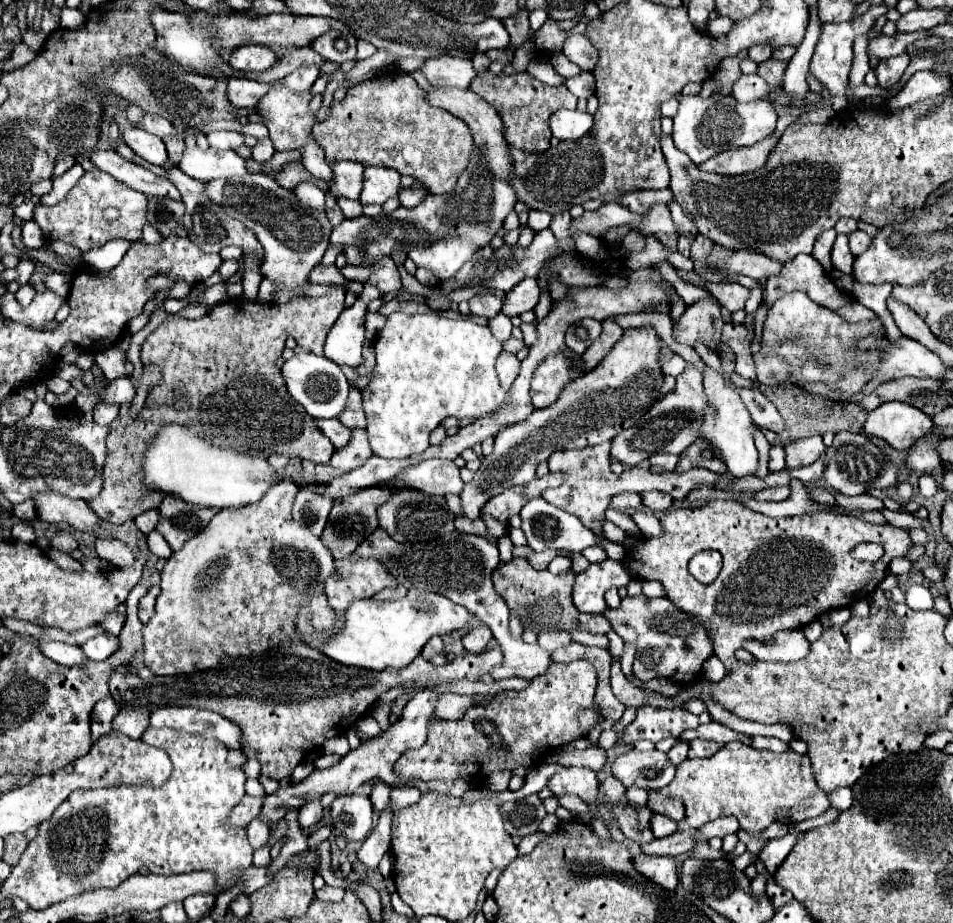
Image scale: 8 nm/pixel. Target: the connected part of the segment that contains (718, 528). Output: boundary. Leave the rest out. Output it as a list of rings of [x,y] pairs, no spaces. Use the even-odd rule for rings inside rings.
[[[712,499],[706,505],[696,509],[668,511],[660,521],[662,521],[664,533],[660,537],[642,539],[636,551],[628,551],[624,565],[638,579],[660,581],[666,589],[666,597],[674,601],[674,605],[702,619],[706,629],[710,629],[708,633],[714,645],[714,655],[724,663],[728,671],[736,663],[734,651],[742,649],[742,643],[746,639],[768,641],[776,631],[800,629],[810,621],[818,619],[824,611],[850,607],[856,601],[870,597],[874,589],[880,585],[880,581],[888,575],[890,561],[896,557],[906,557],[908,549],[914,545],[908,529],[900,529],[890,523],[872,525],[858,517],[838,515],[832,511],[820,511],[820,513],[802,515],[802,517],[772,519],[768,515],[762,515],[744,507],[738,501],[728,501],[728,499]],[[858,543],[882,545],[884,547],[882,559],[876,561],[874,565],[852,559],[850,551]],[[704,549],[716,549],[722,553],[722,559],[724,559],[720,575],[708,585],[702,585],[688,573],[688,557],[694,557]]]

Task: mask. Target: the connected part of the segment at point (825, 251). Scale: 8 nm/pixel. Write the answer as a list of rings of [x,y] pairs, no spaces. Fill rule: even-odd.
[[[828,229],[824,231],[816,243],[814,243],[814,259],[820,261],[820,265],[830,273],[832,271],[832,261],[830,261],[830,251],[832,251],[832,245],[834,245],[834,239],[836,239],[836,231],[834,229]]]

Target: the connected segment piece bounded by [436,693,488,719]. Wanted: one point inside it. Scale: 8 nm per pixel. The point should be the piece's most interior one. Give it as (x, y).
(451, 706)

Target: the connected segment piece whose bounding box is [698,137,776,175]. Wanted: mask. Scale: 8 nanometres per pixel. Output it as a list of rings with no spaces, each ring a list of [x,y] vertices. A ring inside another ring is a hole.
[[[766,137],[764,141],[760,141],[752,147],[740,147],[740,149],[724,151],[724,153],[700,163],[698,167],[704,171],[722,173],[722,175],[750,173],[750,171],[756,171],[758,167],[766,165],[766,159],[768,159],[770,151],[774,151],[774,147],[776,147],[776,139]]]

